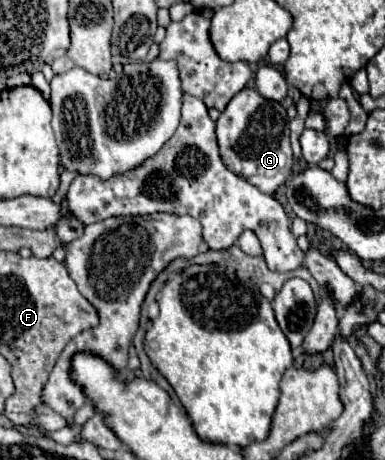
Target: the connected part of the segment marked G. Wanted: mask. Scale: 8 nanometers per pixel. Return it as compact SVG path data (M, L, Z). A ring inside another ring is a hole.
M244 87L232 97L216 119L216 137L222 163L262 193L272 195L292 175L292 147L286 109L278 101L264 99L254 87Z

